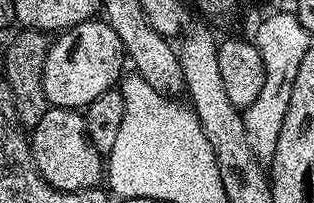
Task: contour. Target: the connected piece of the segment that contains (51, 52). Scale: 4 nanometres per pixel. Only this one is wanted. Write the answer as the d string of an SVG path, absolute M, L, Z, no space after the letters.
M102 18L87 19L62 32L50 44L43 66L43 84L48 104L53 107L86 109L101 93L112 90L120 82L125 68L125 52L121 37Z

